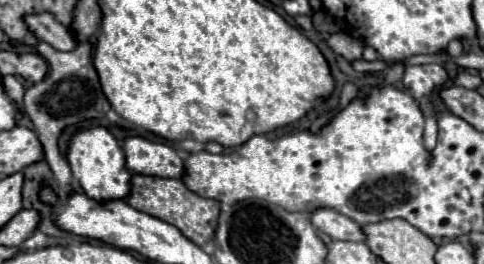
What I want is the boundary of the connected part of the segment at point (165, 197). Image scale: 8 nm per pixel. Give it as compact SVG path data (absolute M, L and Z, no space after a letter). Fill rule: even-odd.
M131 175L131 191L125 199L127 205L153 215L165 223L175 225L189 241L195 245L205 245L217 227L217 217L219 217L219 203L215 199L203 199L197 193L189 191L181 179L163 179L163 177L151 177L151 175Z

